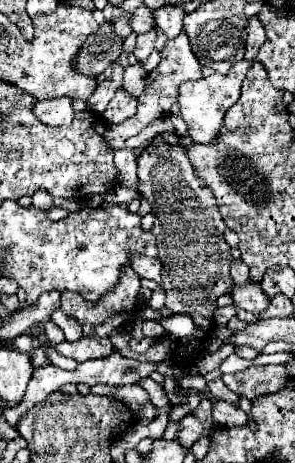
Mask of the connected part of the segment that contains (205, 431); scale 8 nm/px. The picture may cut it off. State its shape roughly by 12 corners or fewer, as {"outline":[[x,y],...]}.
{"outline":[[194,415],[180,421],[176,439],[192,447],[198,437],[212,435],[212,419]]}

